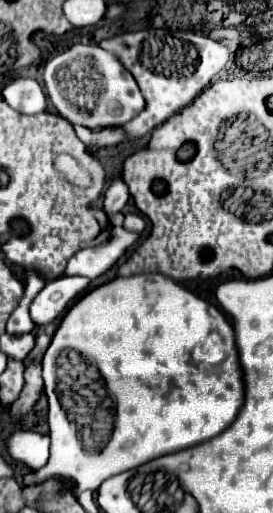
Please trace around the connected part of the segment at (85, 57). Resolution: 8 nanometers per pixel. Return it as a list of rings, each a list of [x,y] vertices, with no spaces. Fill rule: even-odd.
[[[75,44],[63,54],[51,58],[45,64],[43,70],[43,80],[45,88],[49,94],[49,100],[55,104],[57,112],[65,116],[73,124],[81,124],[85,128],[107,128],[107,126],[123,126],[129,122],[135,114],[139,114],[145,106],[145,100],[139,92],[139,86],[135,78],[123,68],[123,64],[107,50],[99,46],[85,46],[85,44]],[[63,68],[71,68],[71,88],[81,92],[81,96],[95,96],[95,108],[71,108],[67,104],[67,96],[63,96],[63,88],[59,88],[59,72]]]

